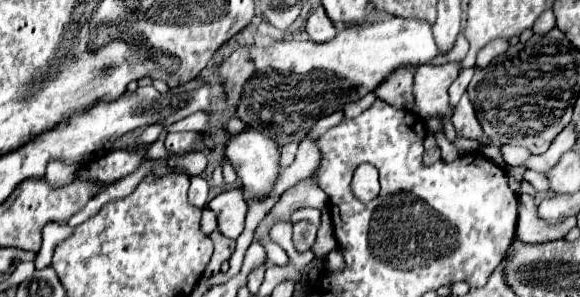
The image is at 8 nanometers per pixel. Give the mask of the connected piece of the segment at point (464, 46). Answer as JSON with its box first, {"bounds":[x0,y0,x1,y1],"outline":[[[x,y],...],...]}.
{"bounds":[430,34,468,66],"outline":[[[459,34],[453,49],[445,55],[437,56],[430,62],[430,64],[437,66],[448,62],[461,61],[465,58],[468,49],[468,41],[465,39],[465,36],[463,34]]]}

